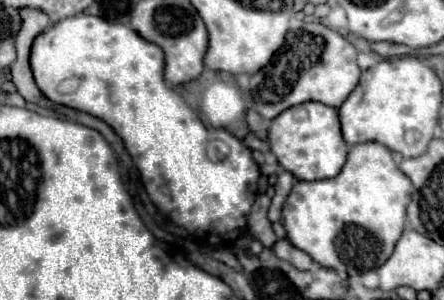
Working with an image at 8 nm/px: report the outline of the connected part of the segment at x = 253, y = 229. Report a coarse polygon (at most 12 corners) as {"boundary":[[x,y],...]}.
{"boundary":[[257,196],[247,226],[265,246],[277,242],[267,218],[269,196]]}

